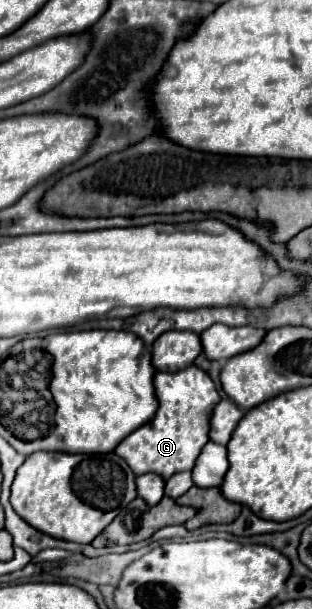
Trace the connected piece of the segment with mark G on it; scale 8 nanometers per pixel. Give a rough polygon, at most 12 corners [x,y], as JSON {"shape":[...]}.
{"shape":[[197,366],[157,372],[155,418],[115,448],[137,476],[193,468],[221,398]]}

